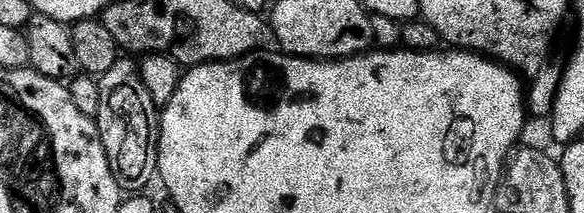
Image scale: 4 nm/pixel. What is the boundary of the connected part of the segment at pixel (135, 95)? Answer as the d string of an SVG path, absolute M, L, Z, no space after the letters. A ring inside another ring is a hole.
M122 59L111 67L99 79L99 111L96 115L97 134L101 136L103 151L107 151L107 159L111 163L111 175L115 175L115 183L126 194L137 195L148 187L157 177L157 134L159 132L159 107L147 95L147 87L143 87L141 70L133 59Z

